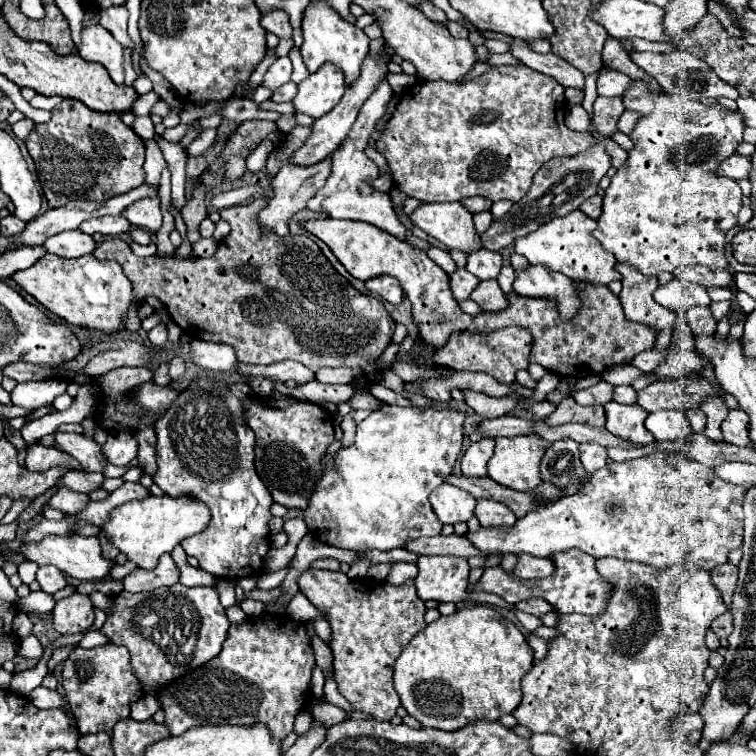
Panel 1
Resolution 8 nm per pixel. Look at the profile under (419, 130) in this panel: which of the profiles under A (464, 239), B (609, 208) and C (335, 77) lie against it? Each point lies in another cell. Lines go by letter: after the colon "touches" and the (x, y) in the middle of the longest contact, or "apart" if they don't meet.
A: touches (443, 201)
B: apart
C: apart

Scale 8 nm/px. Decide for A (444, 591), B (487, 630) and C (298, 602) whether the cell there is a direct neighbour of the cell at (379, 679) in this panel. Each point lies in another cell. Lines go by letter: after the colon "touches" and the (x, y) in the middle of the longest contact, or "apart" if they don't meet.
A: touches (416, 591)
B: touches (396, 660)
C: touches (311, 603)

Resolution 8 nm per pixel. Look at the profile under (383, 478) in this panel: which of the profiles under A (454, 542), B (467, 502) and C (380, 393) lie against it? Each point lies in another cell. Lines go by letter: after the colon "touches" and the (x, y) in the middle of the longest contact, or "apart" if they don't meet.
A: touches (419, 537)
B: touches (432, 506)
C: touches (399, 405)

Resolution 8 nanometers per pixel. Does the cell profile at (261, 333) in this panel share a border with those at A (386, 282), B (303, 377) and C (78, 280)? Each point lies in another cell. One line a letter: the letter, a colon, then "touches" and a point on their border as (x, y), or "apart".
A: touches (377, 297)
B: touches (278, 362)
C: touches (125, 276)

